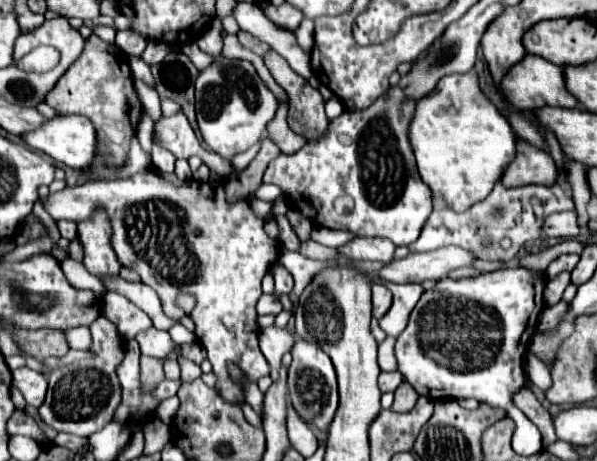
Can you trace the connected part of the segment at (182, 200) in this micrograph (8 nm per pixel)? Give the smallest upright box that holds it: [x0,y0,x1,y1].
[41,169,281,403]

